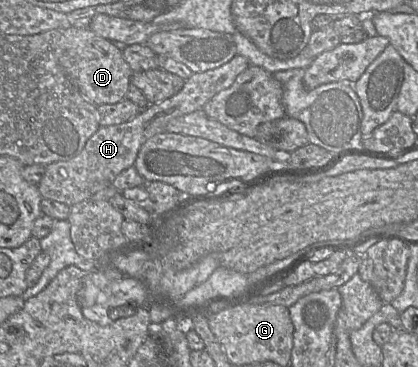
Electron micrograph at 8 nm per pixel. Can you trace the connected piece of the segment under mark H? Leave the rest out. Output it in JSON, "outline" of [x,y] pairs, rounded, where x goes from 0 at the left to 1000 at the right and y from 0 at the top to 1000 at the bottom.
{"outline":[[[565,147],[522,185],[462,199],[443,218],[438,240],[423,256],[385,278],[356,283],[316,324],[275,341],[239,343],[187,422],[105,452],[103,482],[89,501],[98,534],[163,561],[215,542],[237,518],[268,504],[285,471],[321,450],[333,406],[349,381],[397,360],[397,343],[411,324],[481,300],[510,262],[548,240],[565,210],[596,180],[589,155]]]}

